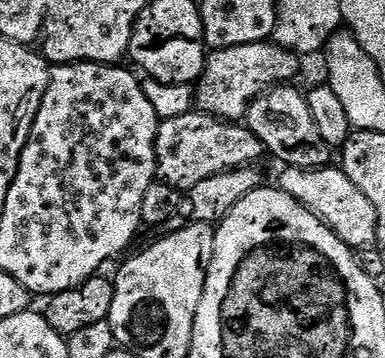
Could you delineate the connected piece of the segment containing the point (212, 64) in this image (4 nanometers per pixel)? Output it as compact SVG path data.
M275 41L254 45L238 45L230 49L212 51L204 60L204 71L194 84L195 106L215 119L240 121L248 114L248 106L274 87L288 85L300 71L301 61L294 51L281 47Z

